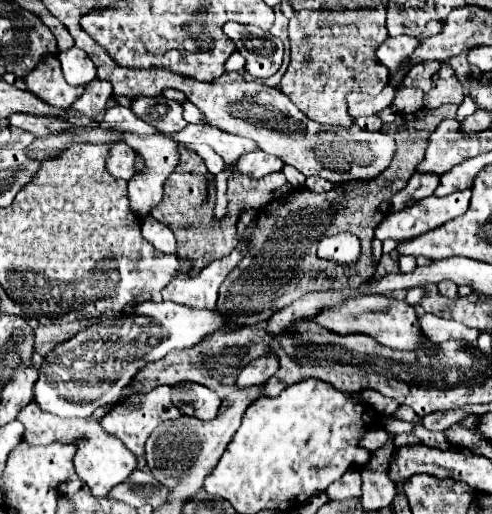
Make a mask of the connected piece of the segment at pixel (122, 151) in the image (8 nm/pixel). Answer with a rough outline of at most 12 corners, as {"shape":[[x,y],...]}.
{"shape":[[123,143],[109,149],[105,167],[115,179],[135,175],[135,151]]}

